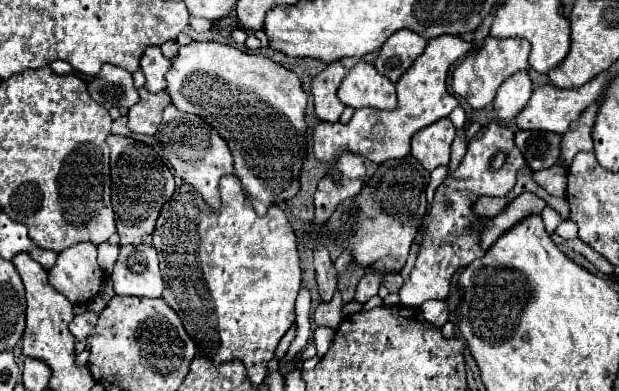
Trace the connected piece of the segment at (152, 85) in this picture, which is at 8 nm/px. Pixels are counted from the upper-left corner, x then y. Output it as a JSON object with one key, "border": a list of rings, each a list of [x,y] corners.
{"border":[[[150,47],[144,51],[142,55],[142,71],[146,75],[146,89],[150,93],[158,93],[158,91],[164,91],[166,89],[166,71],[172,67],[172,63],[162,55],[160,47]]]}

